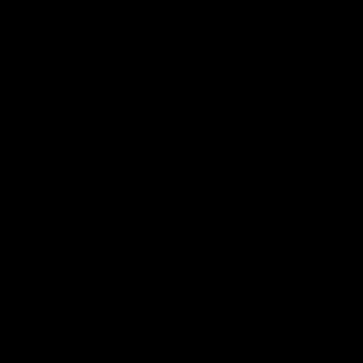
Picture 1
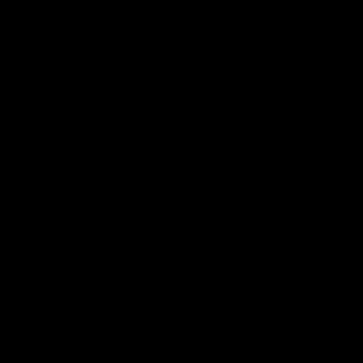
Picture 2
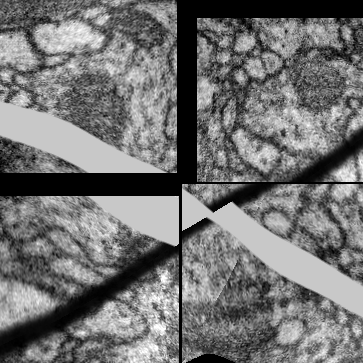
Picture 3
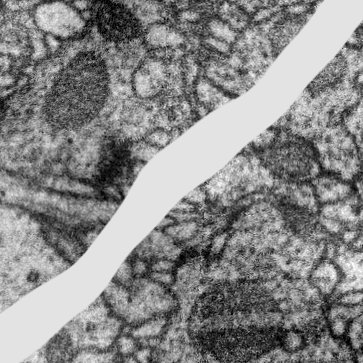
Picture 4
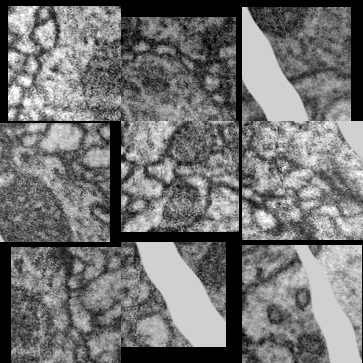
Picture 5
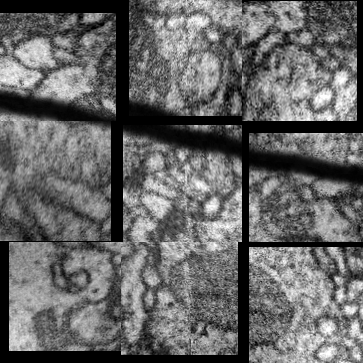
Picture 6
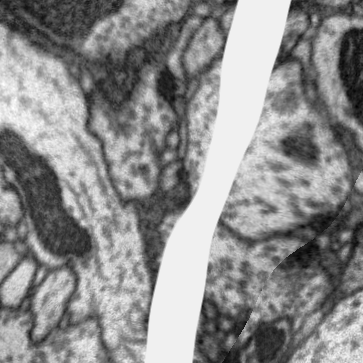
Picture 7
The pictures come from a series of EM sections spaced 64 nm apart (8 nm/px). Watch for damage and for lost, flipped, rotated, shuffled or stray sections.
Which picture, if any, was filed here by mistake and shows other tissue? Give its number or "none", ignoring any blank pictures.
7

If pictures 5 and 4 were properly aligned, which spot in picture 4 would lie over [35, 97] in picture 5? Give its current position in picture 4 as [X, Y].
[333, 336]

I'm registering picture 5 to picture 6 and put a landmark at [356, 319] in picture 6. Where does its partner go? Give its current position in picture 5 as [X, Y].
[15, 86]

